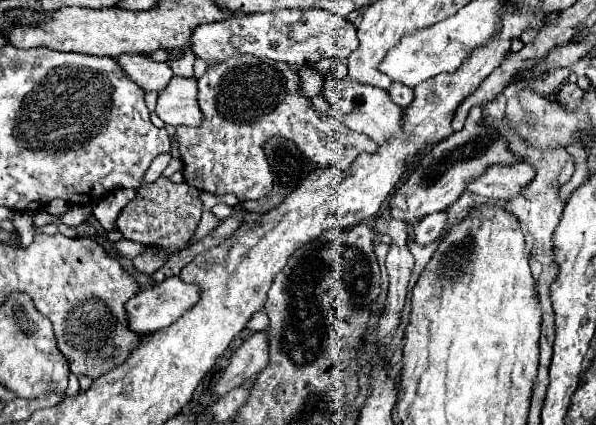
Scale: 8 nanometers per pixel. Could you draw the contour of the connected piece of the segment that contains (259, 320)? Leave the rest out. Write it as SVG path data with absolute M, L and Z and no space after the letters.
M257 311L257 313L249 319L247 329L249 329L249 331L263 331L263 329L267 329L267 325L269 325L269 319L267 319L265 311Z

